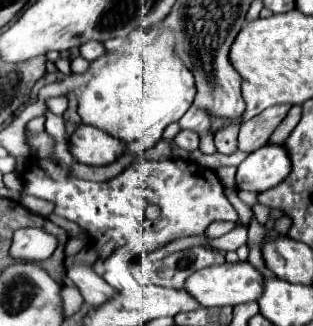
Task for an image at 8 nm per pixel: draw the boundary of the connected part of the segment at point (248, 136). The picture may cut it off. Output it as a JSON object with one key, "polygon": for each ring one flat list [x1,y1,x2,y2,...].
{"polygon":[[270,106,264,112,260,112,258,116,250,118,248,122,242,122,240,126,240,134,238,134,238,150,244,152,254,152,258,148,262,148,270,134,276,130,276,126,282,122,282,118,288,114,290,106]]}

